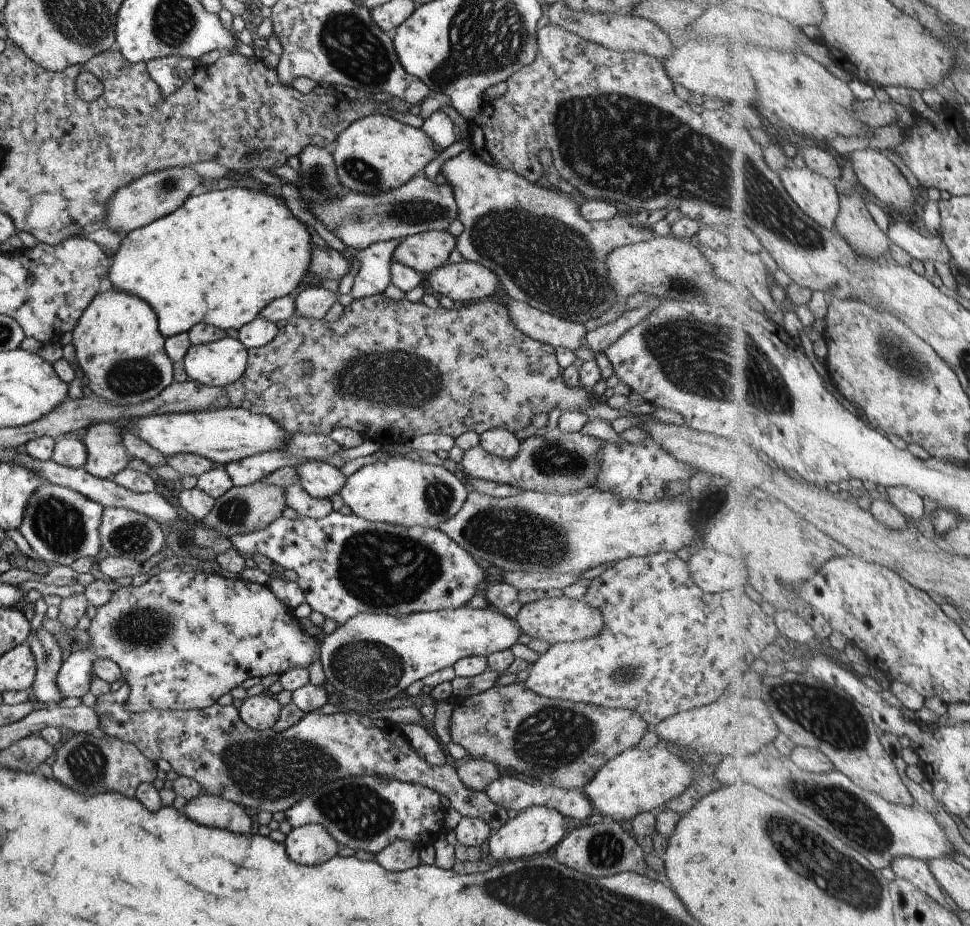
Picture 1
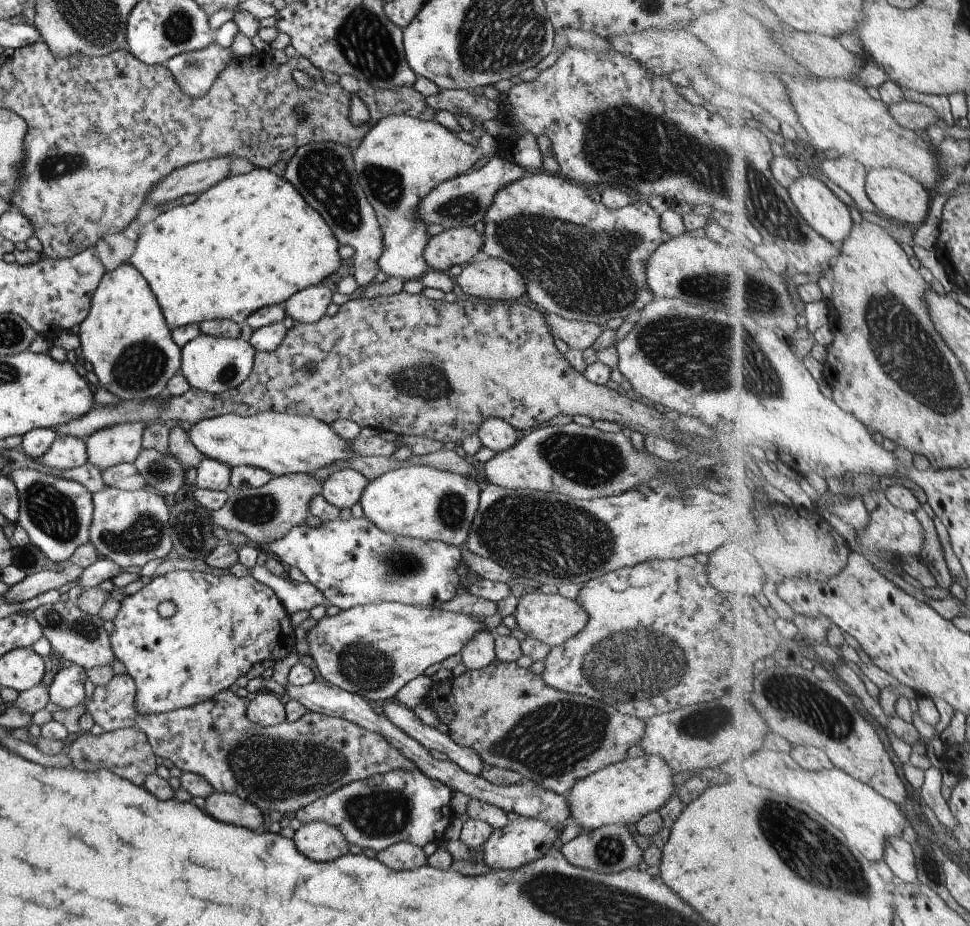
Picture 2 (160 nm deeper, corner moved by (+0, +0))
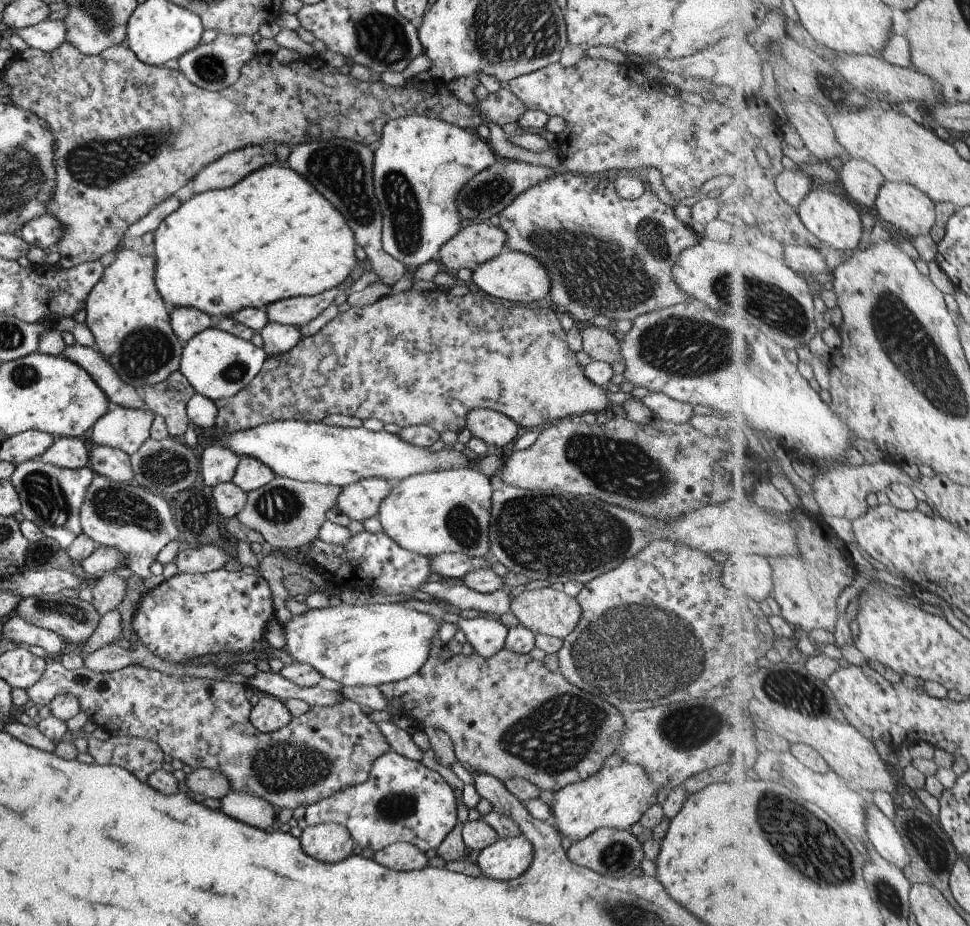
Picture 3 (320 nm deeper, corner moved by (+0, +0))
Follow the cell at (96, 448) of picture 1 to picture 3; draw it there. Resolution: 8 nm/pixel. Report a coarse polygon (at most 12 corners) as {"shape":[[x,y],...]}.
{"shape":[[117,405],[93,423],[91,443],[132,455],[147,440],[147,408]]}

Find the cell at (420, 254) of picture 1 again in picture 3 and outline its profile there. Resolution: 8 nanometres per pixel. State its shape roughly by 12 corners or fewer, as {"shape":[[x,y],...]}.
{"shape":[[464,224],[436,254],[441,270],[474,271],[504,249],[505,231]]}

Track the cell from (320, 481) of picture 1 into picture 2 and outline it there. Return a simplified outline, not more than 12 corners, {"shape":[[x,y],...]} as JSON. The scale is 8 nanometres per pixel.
{"shape":[[353,469],[331,473],[321,496],[341,510],[357,504],[368,480]]}

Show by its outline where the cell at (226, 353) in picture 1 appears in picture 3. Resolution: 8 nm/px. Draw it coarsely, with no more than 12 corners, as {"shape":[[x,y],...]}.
{"shape":[[209,327],[182,345],[178,371],[195,393],[232,397],[267,355]]}

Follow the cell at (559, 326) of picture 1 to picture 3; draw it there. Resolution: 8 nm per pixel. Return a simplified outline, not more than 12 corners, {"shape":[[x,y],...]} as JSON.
{"shape":[[581,324],[581,348],[593,361],[620,361],[606,327]]}

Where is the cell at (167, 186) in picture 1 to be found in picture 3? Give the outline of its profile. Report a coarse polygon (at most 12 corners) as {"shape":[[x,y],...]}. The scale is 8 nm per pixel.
{"shape":[[259,145],[225,153],[192,178],[192,192],[230,187],[273,165]]}

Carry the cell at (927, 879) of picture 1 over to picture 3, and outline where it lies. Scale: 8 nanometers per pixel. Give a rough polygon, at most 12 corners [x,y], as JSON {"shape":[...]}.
{"shape":[[874,801],[866,831],[883,858],[900,869],[911,857],[897,825]]}

